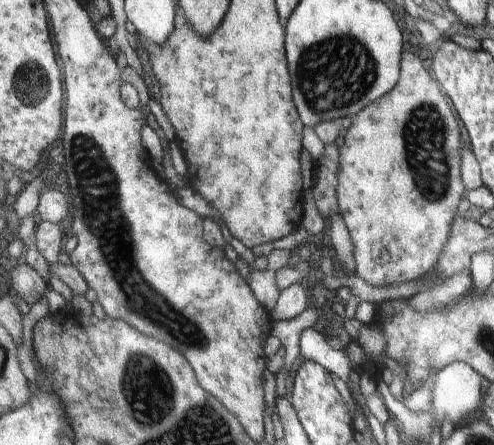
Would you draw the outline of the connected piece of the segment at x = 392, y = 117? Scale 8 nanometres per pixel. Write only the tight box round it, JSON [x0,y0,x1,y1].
[338,50,466,286]

